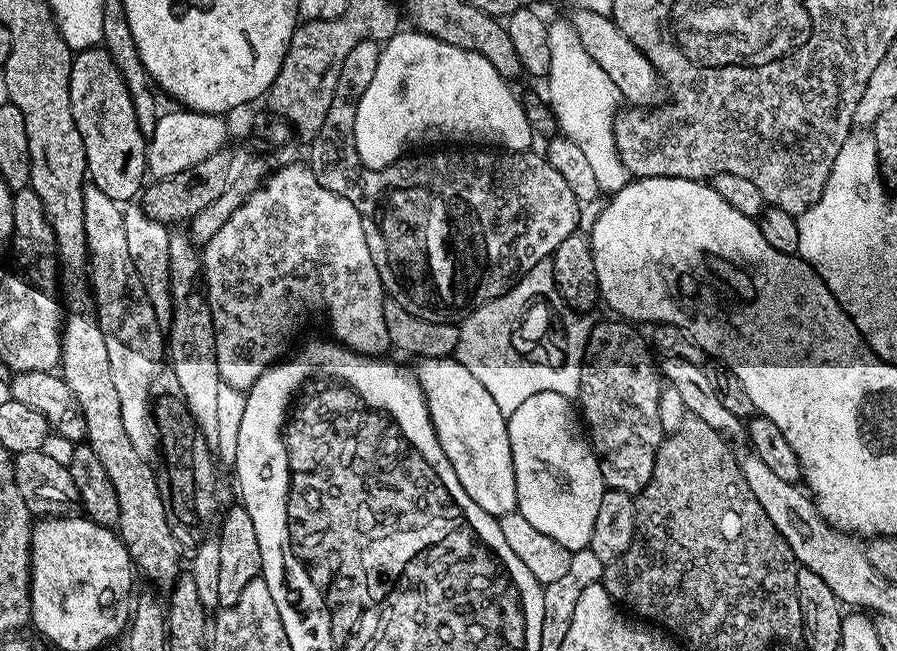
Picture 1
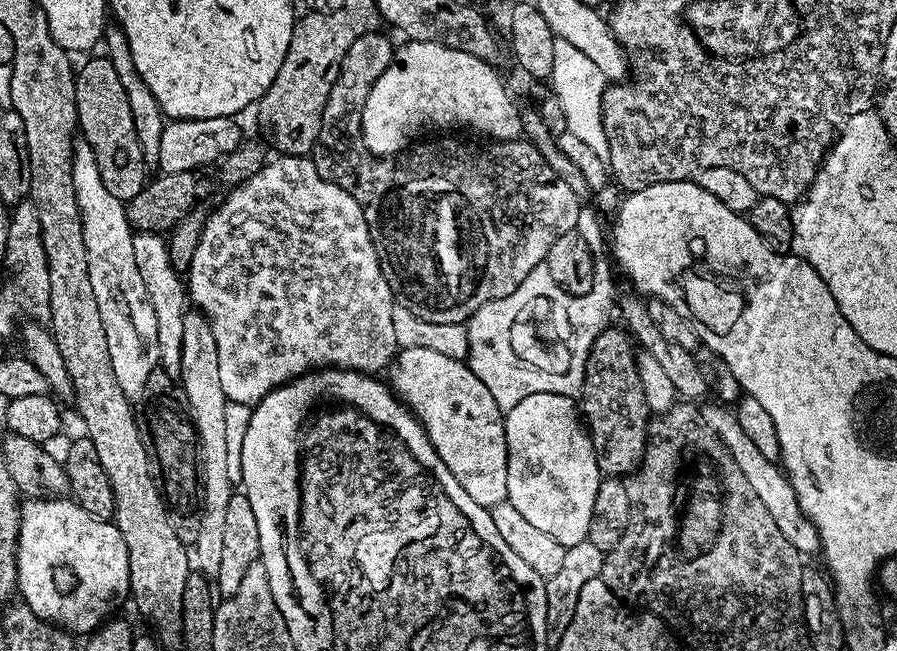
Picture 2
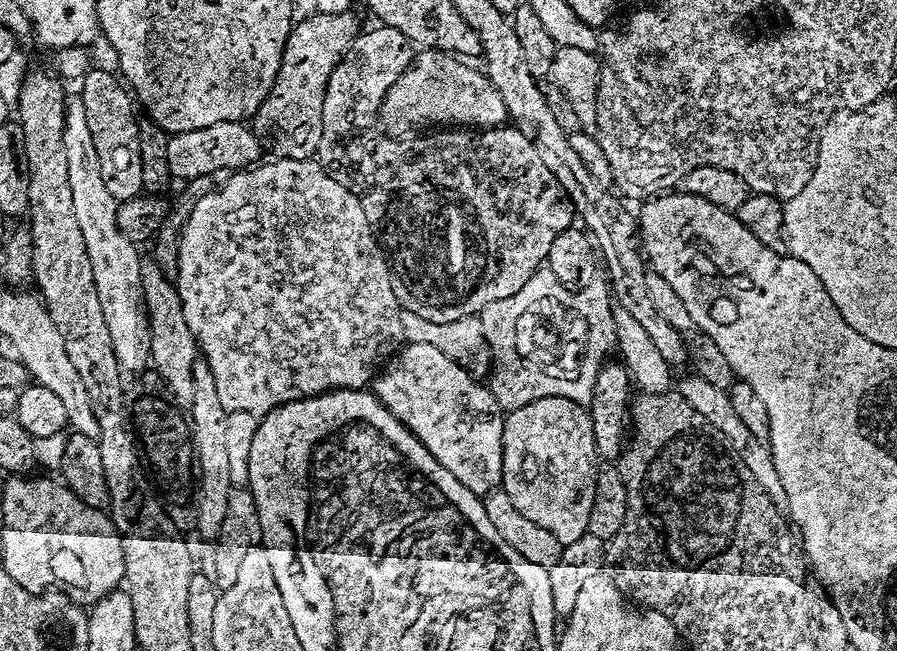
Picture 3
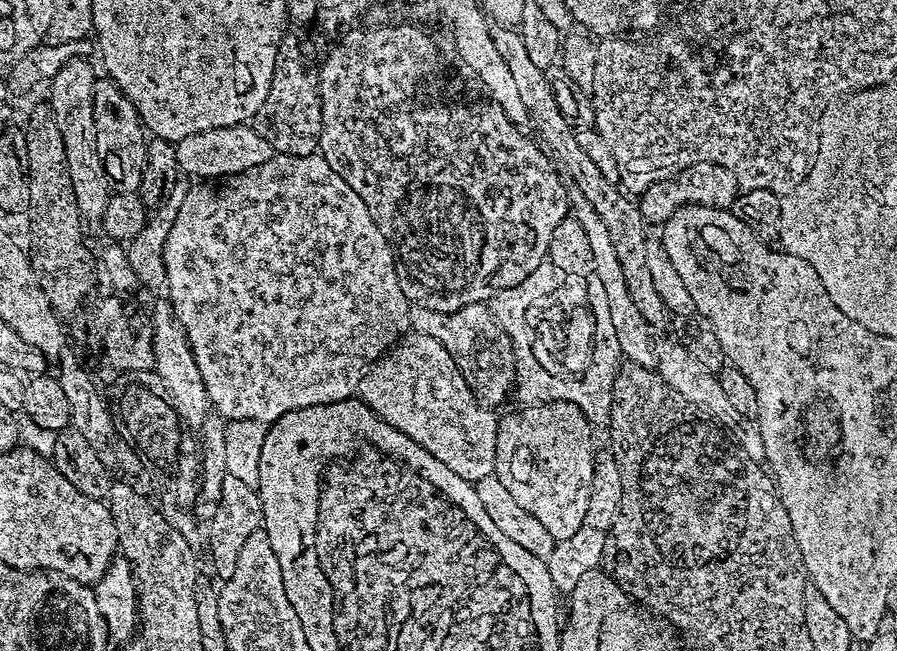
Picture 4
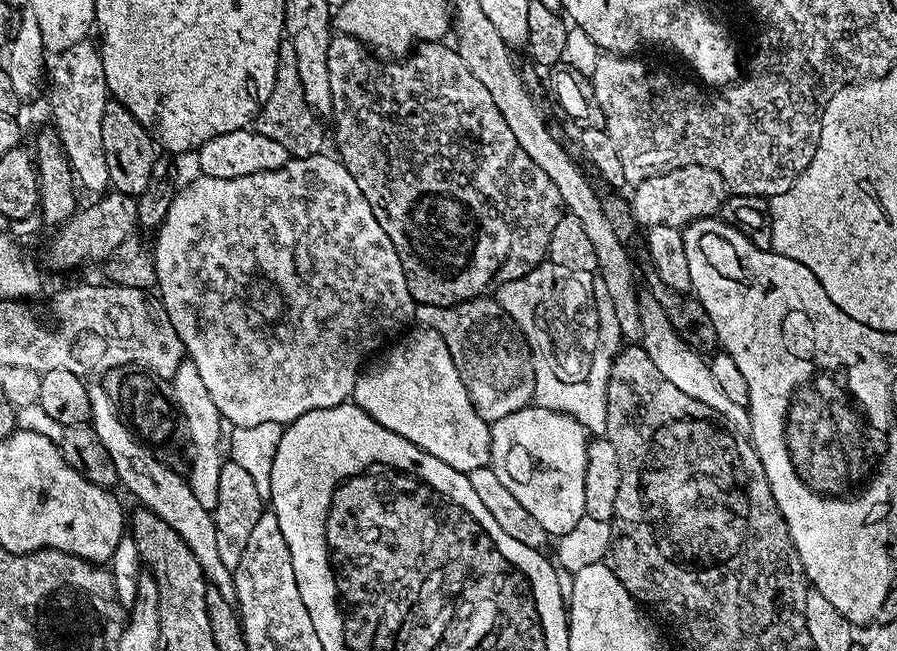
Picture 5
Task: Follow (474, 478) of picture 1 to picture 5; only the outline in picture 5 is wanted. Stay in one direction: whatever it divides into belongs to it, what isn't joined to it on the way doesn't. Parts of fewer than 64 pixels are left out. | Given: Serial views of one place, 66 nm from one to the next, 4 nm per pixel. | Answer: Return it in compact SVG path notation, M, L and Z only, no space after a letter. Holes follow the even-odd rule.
M420 326L415 330L417 332L412 332L409 336L401 335L379 357L379 359L381 358L380 364L374 365L372 369L369 367L367 370L361 371L356 378L351 399L363 412L370 414L370 418L374 418L374 422L386 426L386 430L406 438L411 444L418 446L426 454L446 462L446 466L450 466L454 470L467 474L479 468L489 467L492 459L490 424L475 412L470 394L466 392L466 386L463 385L458 371L454 368L454 361L450 358L446 342L434 329Z

